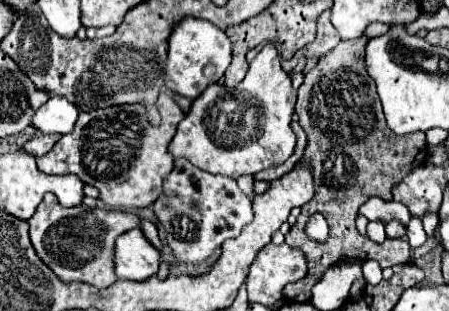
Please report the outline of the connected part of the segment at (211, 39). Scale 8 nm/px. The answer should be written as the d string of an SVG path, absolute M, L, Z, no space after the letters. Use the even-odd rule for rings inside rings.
M194 16L182 18L180 22L174 24L170 38L168 38L168 62L166 62L166 76L164 76L166 88L172 90L174 94L180 94L180 96L194 100L210 84L224 76L230 62L232 62L232 42L222 28L214 26L208 20L200 20ZM208 62L212 62L216 69ZM202 68L204 68L204 74L202 74Z

